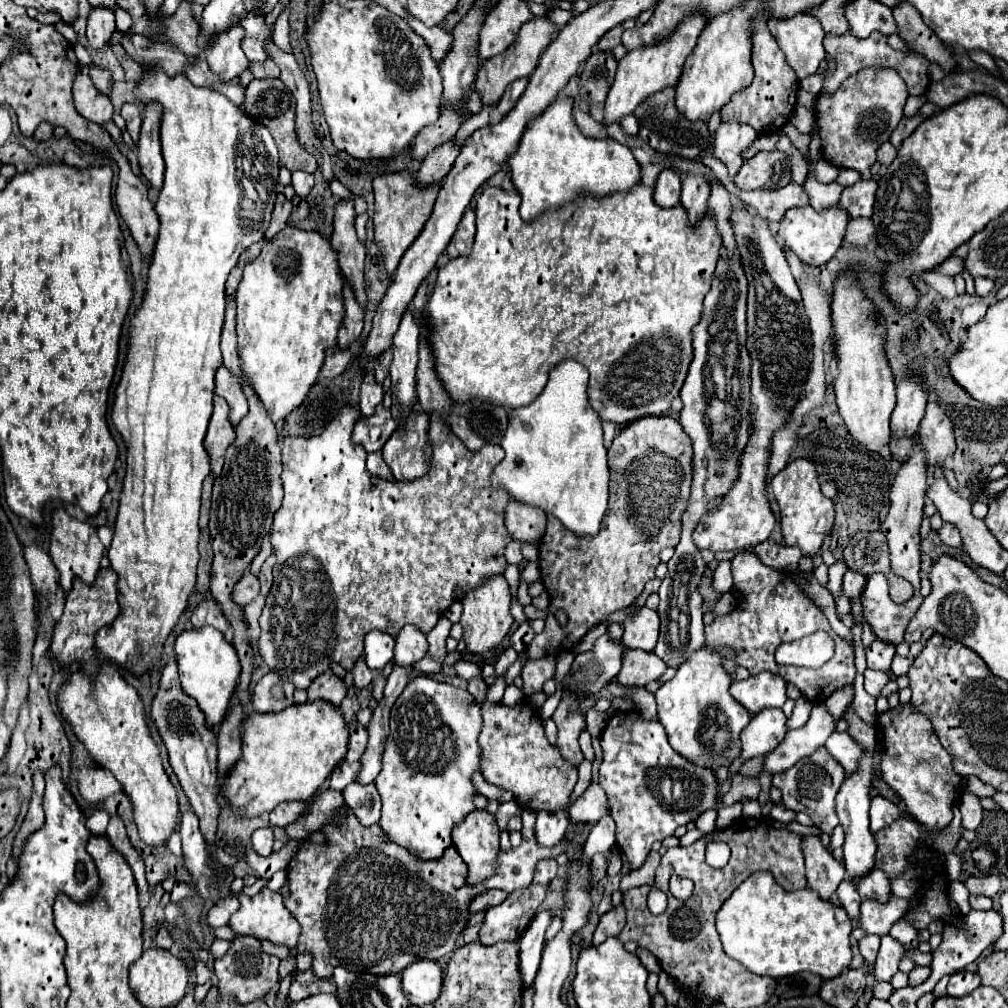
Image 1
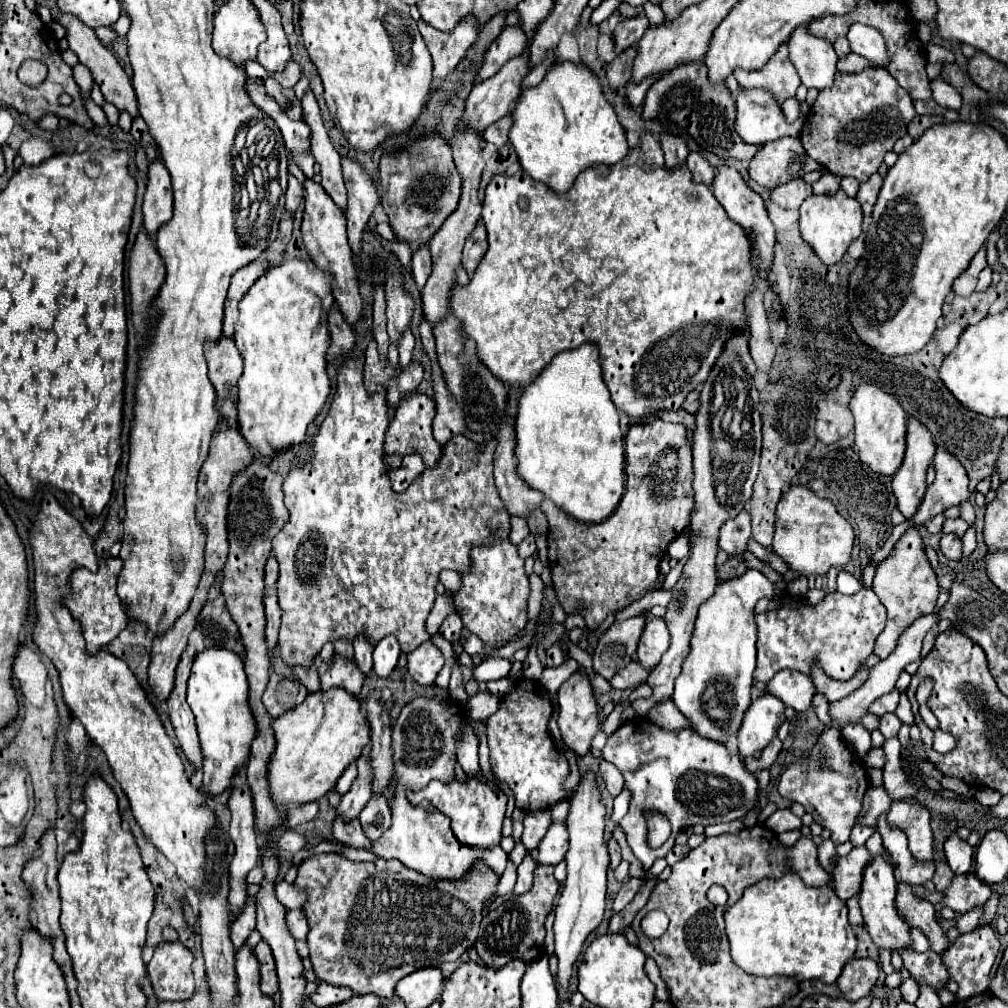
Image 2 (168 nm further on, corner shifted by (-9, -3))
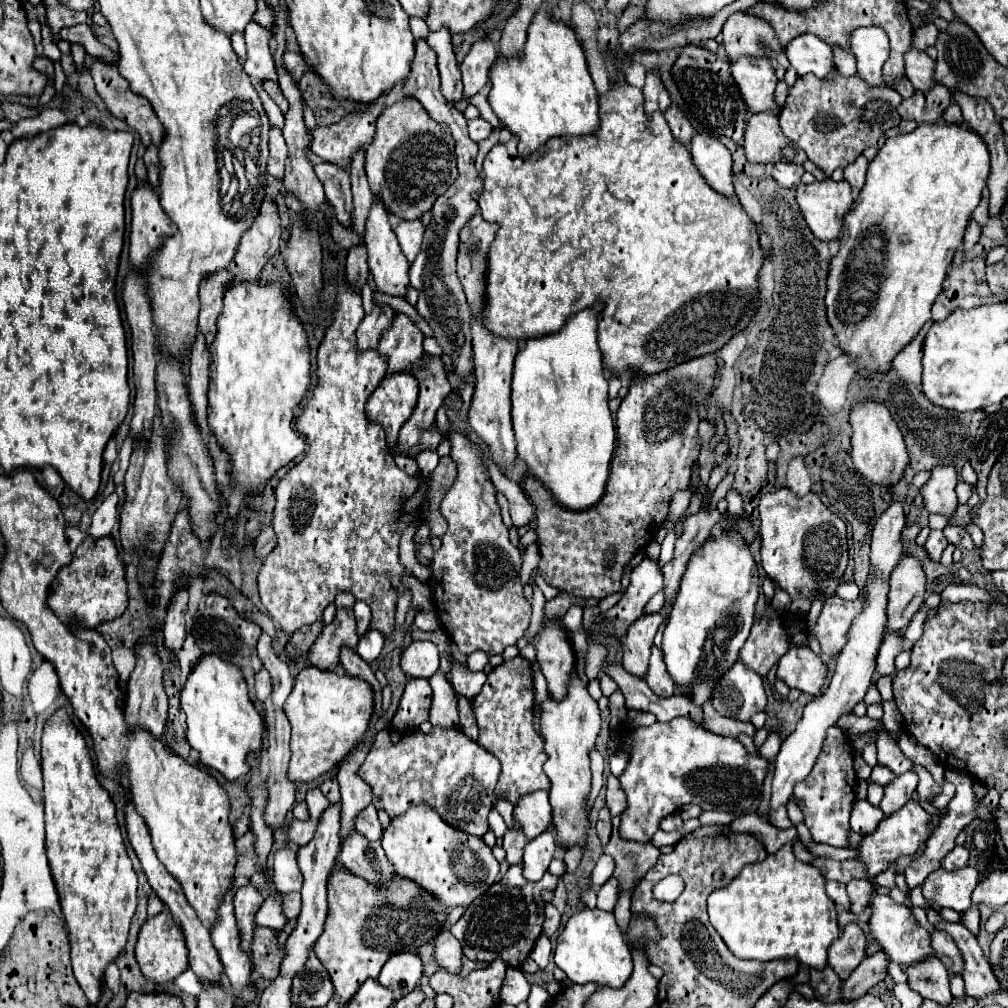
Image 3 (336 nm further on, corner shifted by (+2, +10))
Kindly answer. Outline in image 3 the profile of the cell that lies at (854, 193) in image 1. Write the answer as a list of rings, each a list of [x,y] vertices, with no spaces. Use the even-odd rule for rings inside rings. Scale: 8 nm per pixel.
[[[864,155],[856,157],[856,161],[852,161],[852,165],[844,167],[844,179],[852,185],[852,189],[858,193],[864,185],[864,177],[866,177],[866,169],[868,169],[868,159]]]

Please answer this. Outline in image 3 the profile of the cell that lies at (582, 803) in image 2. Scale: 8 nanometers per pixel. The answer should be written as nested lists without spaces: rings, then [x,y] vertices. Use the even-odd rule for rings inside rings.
[[[576,667],[572,671],[572,681],[568,683],[568,693],[562,701],[554,701],[550,695],[548,699],[540,705],[542,709],[542,717],[540,717],[540,733],[542,733],[542,741],[544,741],[544,753],[548,755],[546,763],[544,763],[544,773],[552,783],[550,789],[550,803],[552,803],[552,815],[554,815],[554,827],[556,827],[556,835],[558,835],[558,845],[566,845],[568,849],[588,841],[588,831],[590,831],[590,823],[588,823],[588,813],[584,809],[584,801],[590,793],[590,751],[594,749],[596,737],[600,733],[600,709],[598,703],[588,695],[586,685],[580,681]]]

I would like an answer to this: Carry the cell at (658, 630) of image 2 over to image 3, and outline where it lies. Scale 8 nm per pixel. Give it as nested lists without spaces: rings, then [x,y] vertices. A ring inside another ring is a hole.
[[[660,613],[640,617],[624,637],[624,669],[636,677],[644,677],[648,671],[648,657],[652,651],[654,635],[664,617]]]

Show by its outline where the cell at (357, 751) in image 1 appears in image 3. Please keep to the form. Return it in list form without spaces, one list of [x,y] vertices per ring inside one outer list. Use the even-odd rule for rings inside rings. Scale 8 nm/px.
[[[336,777],[334,779],[326,779],[322,785],[320,785],[320,791],[328,797],[328,801],[334,805],[340,801],[340,793],[338,793],[338,781]]]

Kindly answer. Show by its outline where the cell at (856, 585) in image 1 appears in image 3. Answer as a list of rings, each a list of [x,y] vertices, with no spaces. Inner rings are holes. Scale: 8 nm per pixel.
[[[934,467],[930,481],[922,487],[924,509],[928,513],[938,513],[952,519],[958,507],[958,497],[954,493],[956,483],[958,475],[954,467]]]

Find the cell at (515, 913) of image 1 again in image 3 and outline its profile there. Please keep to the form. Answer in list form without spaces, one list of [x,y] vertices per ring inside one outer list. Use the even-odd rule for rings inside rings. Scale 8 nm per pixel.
[[[510,865],[506,875],[498,883],[494,883],[484,895],[474,899],[472,905],[466,907],[458,923],[452,925],[450,931],[462,943],[464,955],[470,961],[486,963],[502,959],[508,967],[518,969],[526,961],[536,939],[542,933],[546,905],[542,899],[542,891],[554,891],[556,883],[558,877],[554,877],[552,873],[546,873],[542,881],[532,883],[522,877],[522,865]]]

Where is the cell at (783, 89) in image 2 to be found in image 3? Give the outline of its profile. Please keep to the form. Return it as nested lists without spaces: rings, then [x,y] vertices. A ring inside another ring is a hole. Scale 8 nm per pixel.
[[[736,13],[732,15],[722,29],[724,37],[724,49],[730,59],[736,59],[740,55],[746,57],[766,57],[764,49],[758,45],[758,41],[766,41],[774,53],[780,53],[776,39],[772,35],[772,27],[756,17],[748,17],[748,13]]]

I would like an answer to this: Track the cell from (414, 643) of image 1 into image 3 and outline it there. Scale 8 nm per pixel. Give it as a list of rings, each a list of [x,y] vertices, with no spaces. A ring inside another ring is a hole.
[[[414,641],[406,651],[402,651],[400,667],[408,677],[430,679],[440,667],[436,645],[430,641]]]

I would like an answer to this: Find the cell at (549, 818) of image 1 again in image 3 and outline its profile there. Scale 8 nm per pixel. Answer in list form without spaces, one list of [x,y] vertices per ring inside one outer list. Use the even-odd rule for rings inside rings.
[[[552,831],[542,833],[540,837],[532,839],[524,847],[524,877],[528,881],[540,881],[540,877],[548,871],[550,861],[556,857],[556,837]]]

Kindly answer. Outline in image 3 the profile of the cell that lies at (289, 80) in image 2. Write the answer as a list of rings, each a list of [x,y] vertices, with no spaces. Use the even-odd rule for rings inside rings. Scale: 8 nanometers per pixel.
[[[292,51],[284,53],[284,65],[290,71],[290,75],[294,77],[294,81],[298,81],[306,71],[310,71],[308,63],[304,61],[304,57],[300,53],[292,53]]]

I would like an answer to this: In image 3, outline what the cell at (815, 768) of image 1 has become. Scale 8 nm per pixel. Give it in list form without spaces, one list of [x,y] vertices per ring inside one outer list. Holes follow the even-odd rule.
[[[832,727],[826,733],[824,749],[820,757],[816,759],[816,765],[812,773],[794,787],[794,801],[804,813],[804,823],[810,829],[810,835],[816,843],[832,845],[832,847],[848,847],[848,835],[850,835],[850,811],[856,801],[856,773],[852,767],[854,761],[854,749],[846,737],[846,733],[840,727]]]

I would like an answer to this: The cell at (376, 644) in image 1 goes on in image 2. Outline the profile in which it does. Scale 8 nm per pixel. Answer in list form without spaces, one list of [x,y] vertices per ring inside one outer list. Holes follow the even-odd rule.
[[[389,634],[383,640],[379,640],[375,646],[375,652],[373,652],[373,662],[375,662],[373,672],[381,678],[387,678],[393,672],[393,668],[397,666],[399,654],[401,654],[401,650],[399,650],[399,642],[395,636]]]

